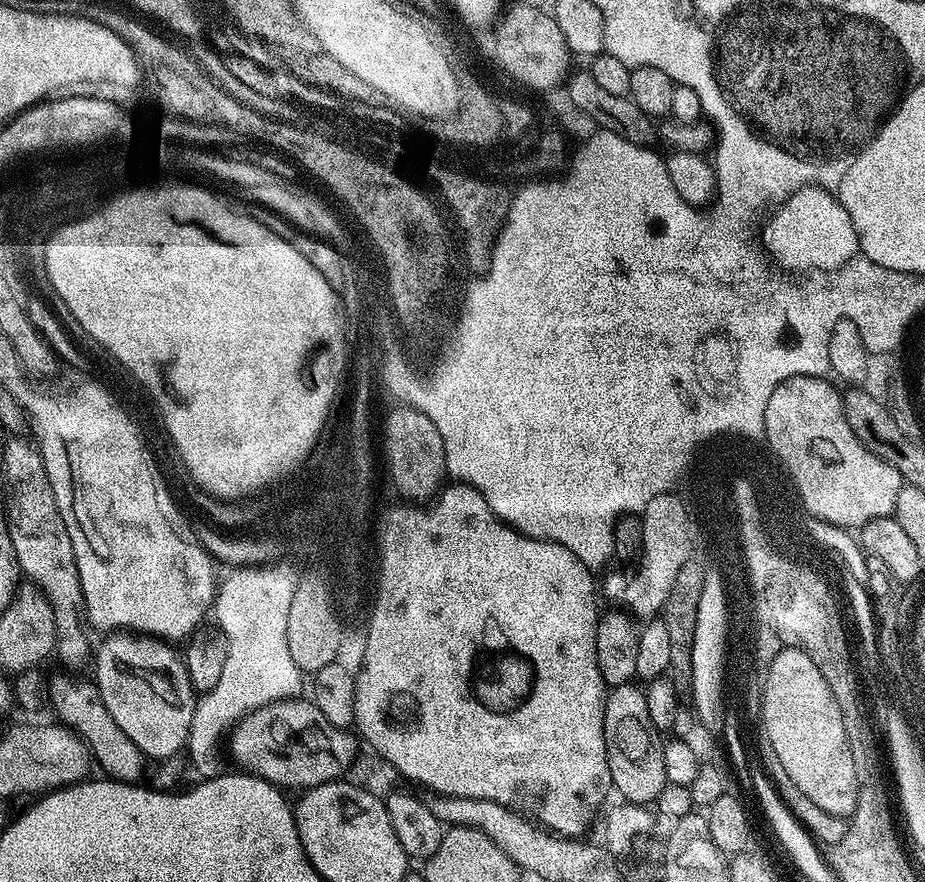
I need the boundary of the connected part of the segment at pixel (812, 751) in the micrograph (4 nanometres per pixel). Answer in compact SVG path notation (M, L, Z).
M800 648L783 649L774 658L766 678L763 701L765 732L770 738L774 754L778 754L778 759L782 762L782 770L802 790L802 794L810 798L816 808L839 818L848 818L855 813L860 793L859 775L854 772L854 744L848 741L848 728L844 725L844 719L846 720L845 713L841 711L826 678L822 678L821 671L807 652Z

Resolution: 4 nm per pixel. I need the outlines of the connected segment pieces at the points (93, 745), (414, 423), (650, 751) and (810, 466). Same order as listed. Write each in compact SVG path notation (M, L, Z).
M64 675L68 676L51 677L48 685L50 708L56 711L55 719L60 724L75 729L77 735L90 749L91 759L97 765L100 763L100 768L104 771L101 773L105 777L120 780L123 784L143 781L145 754L142 750L138 750L138 746L134 746L134 742L130 742L130 738L126 738L122 726L118 726L118 722L110 718L106 706L100 700L100 691L96 689L95 683L79 684L70 677L73 675Z
M401 413L395 416L386 416L384 423L384 452L388 455L388 472L396 483L396 488L405 496L408 502L428 502L445 487L446 454L442 446L442 434L436 435L435 428L422 416L416 413Z
M626 683L613 687L604 698L604 737L606 738L606 758L610 762L610 778L612 788L621 796L621 801L639 806L655 805L658 794L662 794L662 786L669 784L666 778L666 766L662 763L664 744L660 740L661 733L654 726L650 714L646 710L645 689L635 683Z
M823 376L786 378L766 402L765 434L772 452L789 471L803 510L835 527L858 530L874 518L895 513L898 490L904 487L905 480L898 469L875 456L850 430L843 414L841 389L836 389L830 381Z

